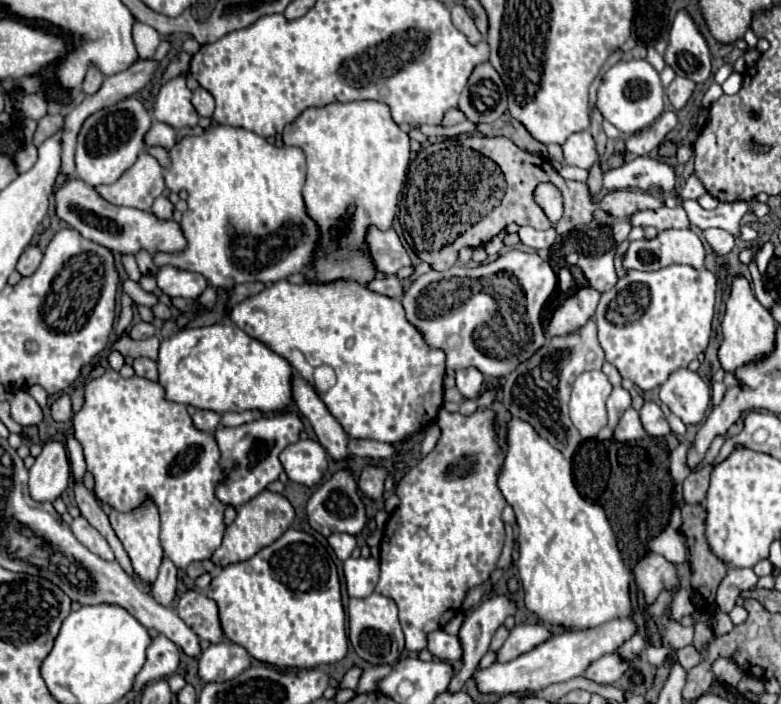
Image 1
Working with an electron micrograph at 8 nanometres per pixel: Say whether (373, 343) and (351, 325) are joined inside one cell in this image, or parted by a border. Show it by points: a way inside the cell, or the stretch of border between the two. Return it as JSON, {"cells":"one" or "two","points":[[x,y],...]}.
{"cells":"one","points":[[360,338]]}

